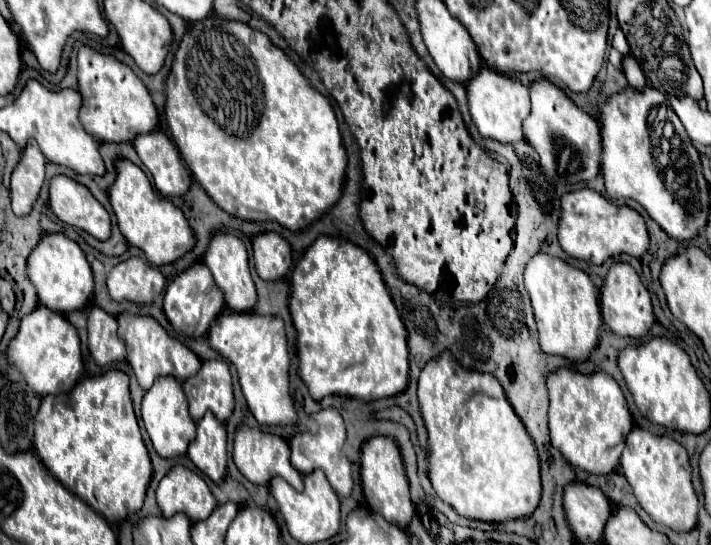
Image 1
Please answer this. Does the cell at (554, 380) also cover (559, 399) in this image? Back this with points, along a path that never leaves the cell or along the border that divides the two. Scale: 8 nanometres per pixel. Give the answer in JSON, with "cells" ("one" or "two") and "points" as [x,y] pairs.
{"cells":"one","points":[[556,390]]}

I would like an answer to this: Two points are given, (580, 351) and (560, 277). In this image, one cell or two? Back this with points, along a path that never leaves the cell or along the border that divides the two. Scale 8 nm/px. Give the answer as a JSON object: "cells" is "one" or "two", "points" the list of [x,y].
{"cells":"one","points":[[572,351]]}

